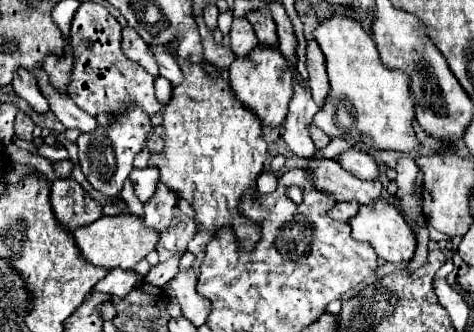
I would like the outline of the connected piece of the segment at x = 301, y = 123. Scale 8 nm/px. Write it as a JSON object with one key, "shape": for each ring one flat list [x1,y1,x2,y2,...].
{"shape":[[295,81,295,95,289,103,289,113,285,119,285,133,283,139,289,145,289,149,299,157,313,157,317,153,311,137,309,137,309,125,313,123,313,115,319,111,315,105,309,89,303,89]]}

